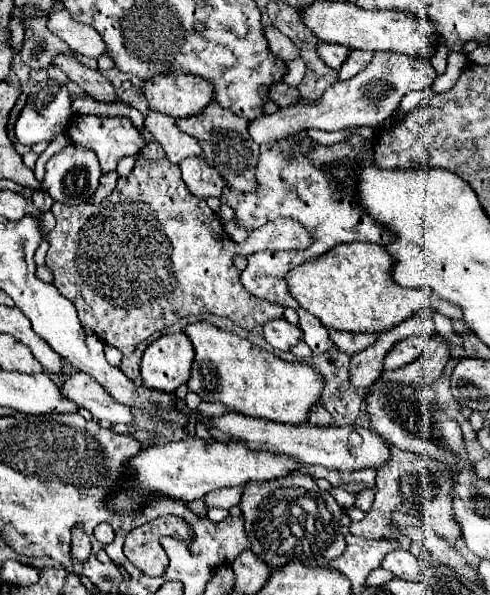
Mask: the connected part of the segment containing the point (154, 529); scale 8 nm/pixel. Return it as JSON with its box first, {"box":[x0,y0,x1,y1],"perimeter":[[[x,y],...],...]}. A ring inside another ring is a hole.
{"box":[124,516,188,576],"perimeter":[[[162,516],[154,522],[146,522],[126,536],[124,554],[130,562],[144,571],[144,574],[162,576],[170,560],[160,544],[160,536],[170,534],[170,530],[188,530],[188,526],[182,518],[176,516]]]}

